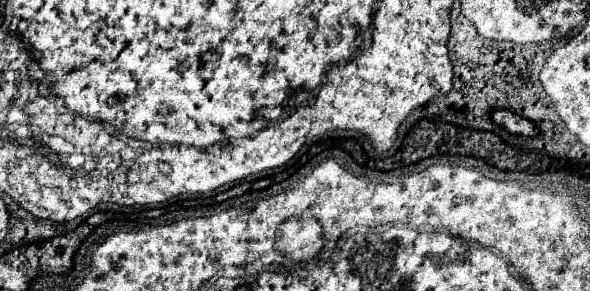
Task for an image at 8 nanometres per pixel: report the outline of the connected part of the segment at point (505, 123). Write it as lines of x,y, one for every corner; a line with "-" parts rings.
497,108
497,110
491,112
491,118
493,118
495,124
507,128
507,132
511,132
511,134
521,134
521,136
537,134
537,128
535,128
535,124
531,120
521,118
519,114
515,114
511,110
503,110
503,108
499,110

